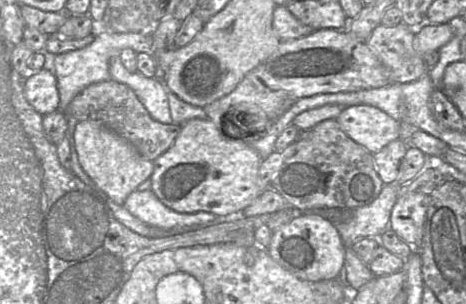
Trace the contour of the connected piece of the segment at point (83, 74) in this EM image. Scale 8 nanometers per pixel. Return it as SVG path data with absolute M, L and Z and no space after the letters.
M98 27L97 31L91 35L96 36L95 40L82 49L60 54L45 53L44 69L51 71L57 78L60 110L62 111L65 111L73 98L87 86L112 80L109 73L110 59L119 57L122 50L130 48L136 53L154 55L154 39L149 33L118 33Z

